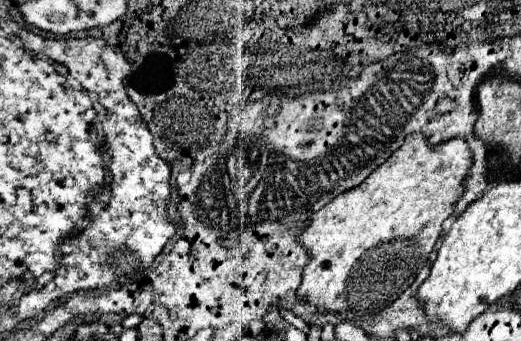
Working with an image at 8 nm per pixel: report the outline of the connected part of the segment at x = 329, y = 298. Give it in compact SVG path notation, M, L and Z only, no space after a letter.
M420 133L406 137L404 145L378 169L374 169L360 185L334 197L326 207L314 213L302 233L296 235L296 241L310 255L296 297L316 309L338 313L344 321L354 323L370 319L386 309L400 293L404 293L424 267L424 261L428 261L428 253L438 241L442 223L452 215L452 207L462 193L462 181L470 165L472 155L464 139L450 139L438 147L430 147L428 139Z

